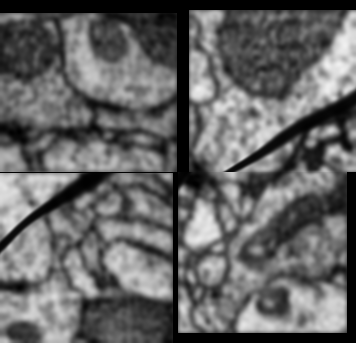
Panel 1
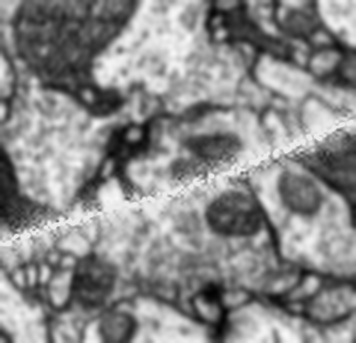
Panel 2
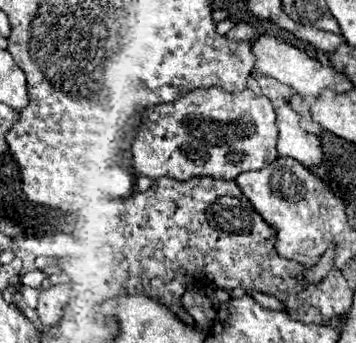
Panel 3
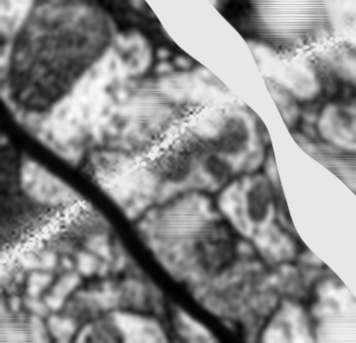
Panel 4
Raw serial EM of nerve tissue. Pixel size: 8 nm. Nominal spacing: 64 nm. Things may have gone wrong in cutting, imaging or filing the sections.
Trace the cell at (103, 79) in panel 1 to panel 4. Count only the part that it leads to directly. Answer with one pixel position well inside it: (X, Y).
(252, 208)

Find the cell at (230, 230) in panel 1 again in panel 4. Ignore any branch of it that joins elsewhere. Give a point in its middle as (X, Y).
(88, 264)

